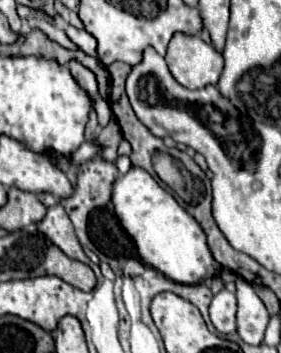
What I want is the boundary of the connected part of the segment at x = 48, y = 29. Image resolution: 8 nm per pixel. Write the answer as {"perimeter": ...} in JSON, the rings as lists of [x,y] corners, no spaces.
{"perimeter":[[[58,16],[55,25],[40,17],[28,18],[28,24],[30,24],[32,28],[41,30],[50,40],[57,42],[65,49],[78,49],[78,47],[67,37],[63,28],[66,28],[68,24],[60,16]]]}

